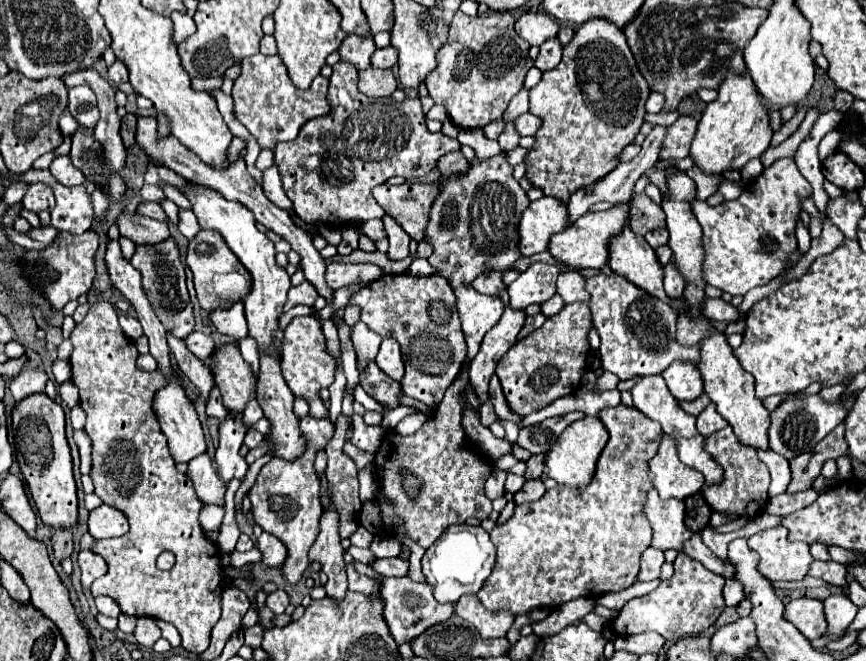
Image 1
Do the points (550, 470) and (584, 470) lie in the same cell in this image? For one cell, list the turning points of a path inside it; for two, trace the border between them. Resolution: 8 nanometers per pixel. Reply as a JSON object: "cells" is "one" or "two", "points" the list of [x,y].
{"cells":"one","points":[[567,468]]}

